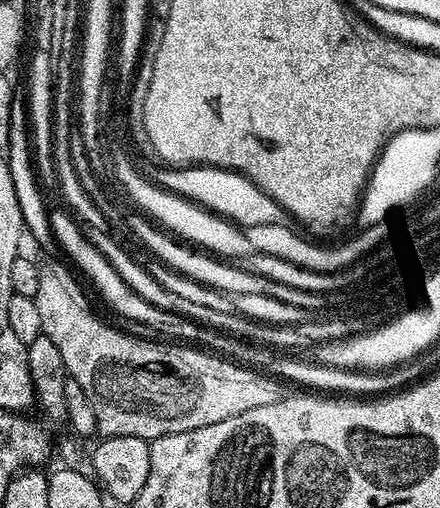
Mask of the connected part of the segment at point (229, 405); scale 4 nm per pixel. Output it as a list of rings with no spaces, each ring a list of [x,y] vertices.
[[[46,261],[41,265],[40,275],[38,276],[38,292],[35,299],[38,304],[38,313],[42,320],[42,335],[45,338],[49,338],[57,346],[58,352],[62,352],[62,362],[67,377],[78,380],[78,384],[82,384],[82,392],[86,392],[86,400],[90,400],[90,408],[94,408],[96,429],[103,437],[138,436],[139,438],[151,440],[161,438],[167,434],[173,434],[174,432],[190,432],[194,428],[202,428],[206,424],[218,424],[218,420],[230,420],[230,416],[238,416],[242,412],[250,412],[250,408],[266,408],[266,404],[274,404],[285,397],[285,387],[277,379],[273,378],[272,375],[263,373],[259,369],[249,368],[244,364],[237,364],[227,357],[217,356],[207,349],[193,348],[188,344],[168,344],[172,346],[163,346],[160,342],[147,342],[144,338],[135,338],[134,335],[127,334],[126,331],[119,330],[118,327],[111,326],[108,322],[103,322],[92,311],[92,306],[88,303],[88,298],[84,295],[83,288],[76,283],[77,275],[67,265],[65,266],[60,262],[47,263]]]

